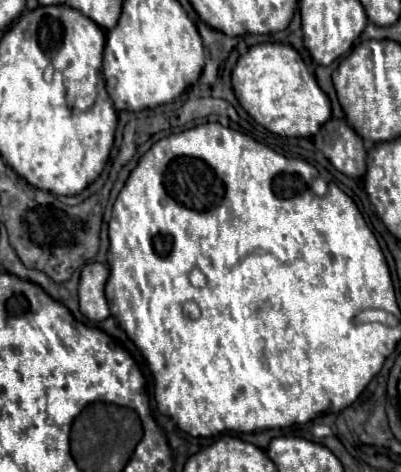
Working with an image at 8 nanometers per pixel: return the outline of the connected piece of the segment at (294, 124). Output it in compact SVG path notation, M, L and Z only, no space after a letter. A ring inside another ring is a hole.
M257 44L249 48L233 68L233 92L255 122L279 136L311 138L331 118L329 98L289 44Z

